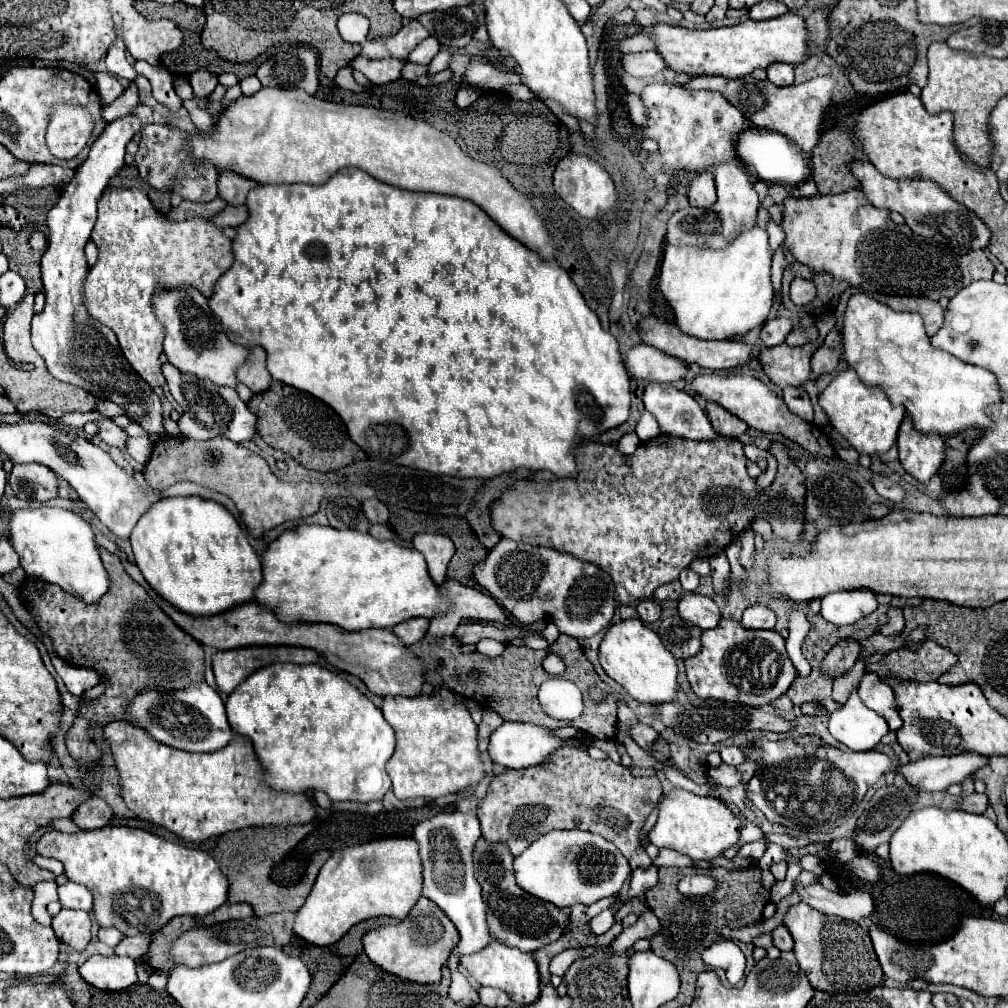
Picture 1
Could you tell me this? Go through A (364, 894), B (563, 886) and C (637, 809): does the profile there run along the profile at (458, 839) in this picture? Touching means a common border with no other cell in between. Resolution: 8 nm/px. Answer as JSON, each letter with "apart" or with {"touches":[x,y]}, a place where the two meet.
{"A":{"touches":[420,864]},"B":"apart","C":{"touches":[479,824]}}

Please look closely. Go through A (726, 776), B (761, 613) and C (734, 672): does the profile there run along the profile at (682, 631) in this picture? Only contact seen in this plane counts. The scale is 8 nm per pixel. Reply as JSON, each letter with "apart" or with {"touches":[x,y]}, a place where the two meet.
{"A":"apart","B":"apart","C":{"touches":[699,650]}}

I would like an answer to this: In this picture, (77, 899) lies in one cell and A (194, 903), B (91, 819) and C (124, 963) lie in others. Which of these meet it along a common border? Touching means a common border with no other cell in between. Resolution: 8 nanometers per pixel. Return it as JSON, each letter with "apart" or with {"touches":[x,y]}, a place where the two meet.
{"A":{"touches":[86,888]},"B":"apart","C":"apart"}

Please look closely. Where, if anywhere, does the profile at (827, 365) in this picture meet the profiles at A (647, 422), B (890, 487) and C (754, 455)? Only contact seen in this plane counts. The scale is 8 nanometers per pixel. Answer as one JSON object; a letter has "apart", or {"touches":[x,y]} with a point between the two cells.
{"A":"apart","B":"apart","C":"apart"}

